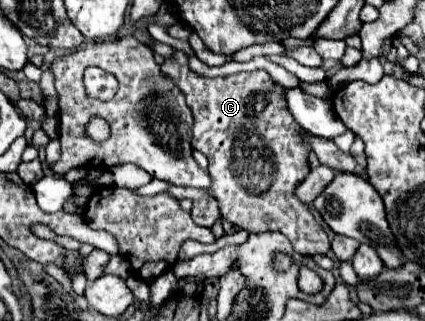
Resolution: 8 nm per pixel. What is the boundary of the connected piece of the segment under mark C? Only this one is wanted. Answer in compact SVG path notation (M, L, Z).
M173 51L161 69L185 93L187 105L193 111L193 149L209 159L211 195L219 201L221 215L249 233L283 233L301 255L327 255L331 243L325 231L309 207L293 195L293 189L311 169L307 165L309 149L297 139L301 127L287 111L283 87L267 71L203 77L189 69L189 59L183 51Z

